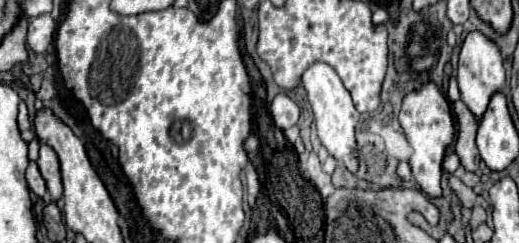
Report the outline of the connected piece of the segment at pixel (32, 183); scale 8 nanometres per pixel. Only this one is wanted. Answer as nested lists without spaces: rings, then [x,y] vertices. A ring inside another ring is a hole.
[[[29,162],[29,168],[25,172],[25,178],[27,178],[27,186],[33,194],[37,194],[39,198],[43,198],[47,194],[47,186],[45,186],[45,180],[43,176],[39,174],[39,168],[35,162]]]

